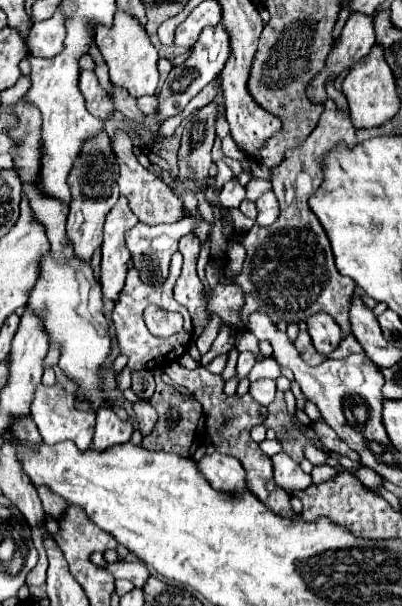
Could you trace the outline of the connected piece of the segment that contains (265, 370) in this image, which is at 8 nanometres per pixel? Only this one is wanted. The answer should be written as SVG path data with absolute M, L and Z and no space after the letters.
M270 357L270 359L264 359L264 361L256 363L248 377L250 377L250 381L256 381L256 379L260 379L260 377L278 379L278 377L282 377L282 369L280 369L280 365L276 363L276 359Z

